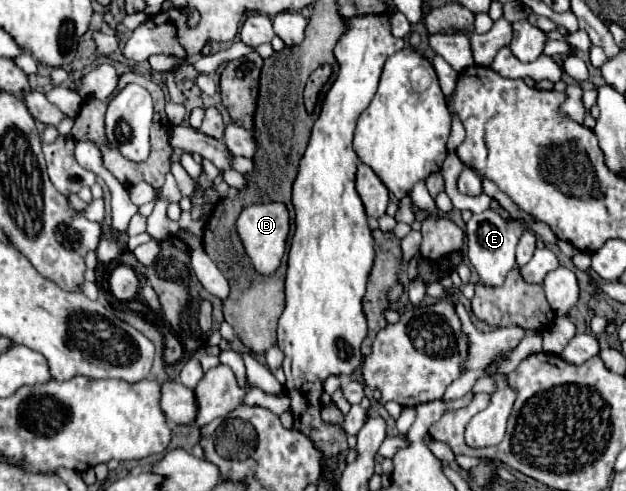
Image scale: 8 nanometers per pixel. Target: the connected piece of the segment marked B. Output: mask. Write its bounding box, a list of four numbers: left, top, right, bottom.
[237,202,289,275]

